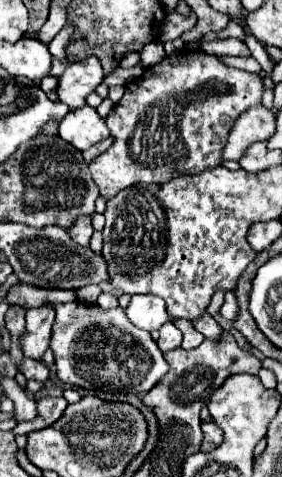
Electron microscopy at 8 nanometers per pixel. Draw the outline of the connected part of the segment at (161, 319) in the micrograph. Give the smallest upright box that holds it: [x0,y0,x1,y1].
[126,294,170,332]

